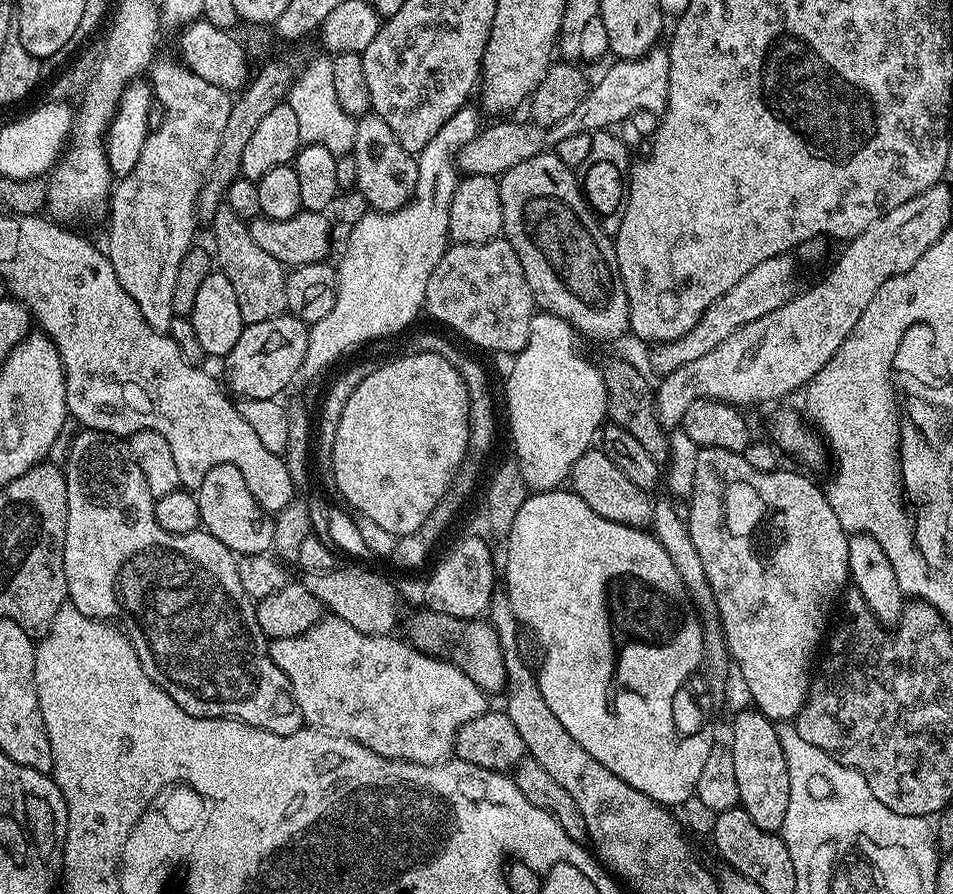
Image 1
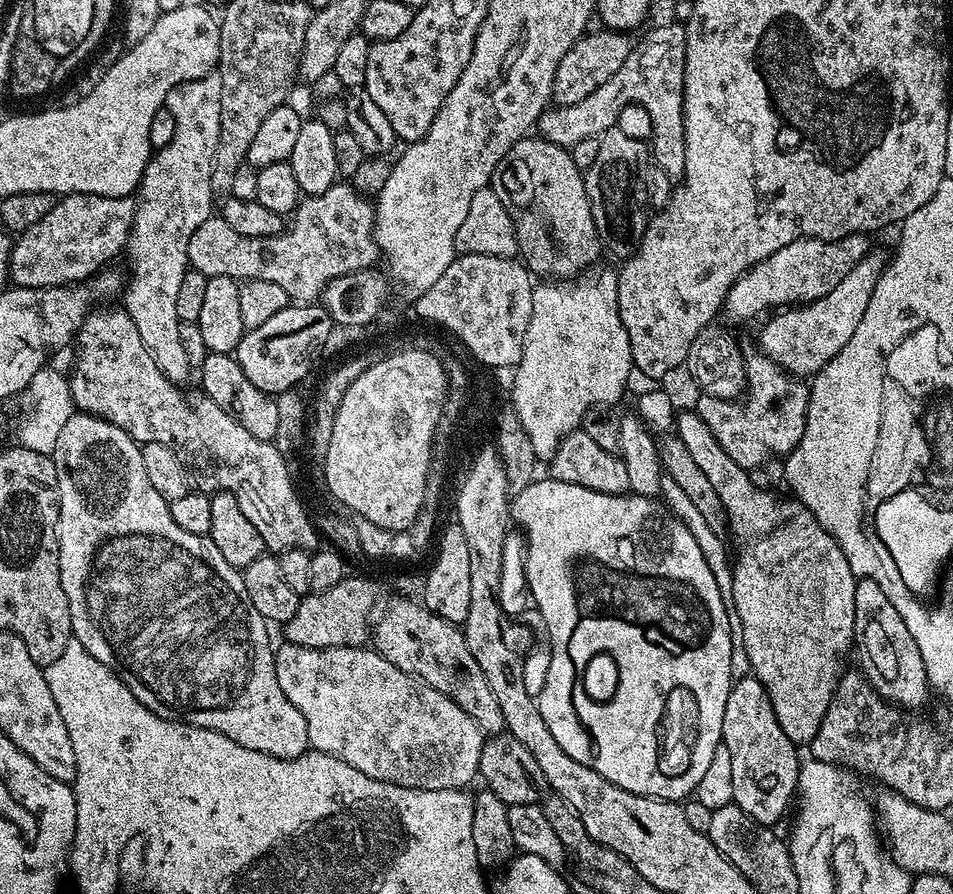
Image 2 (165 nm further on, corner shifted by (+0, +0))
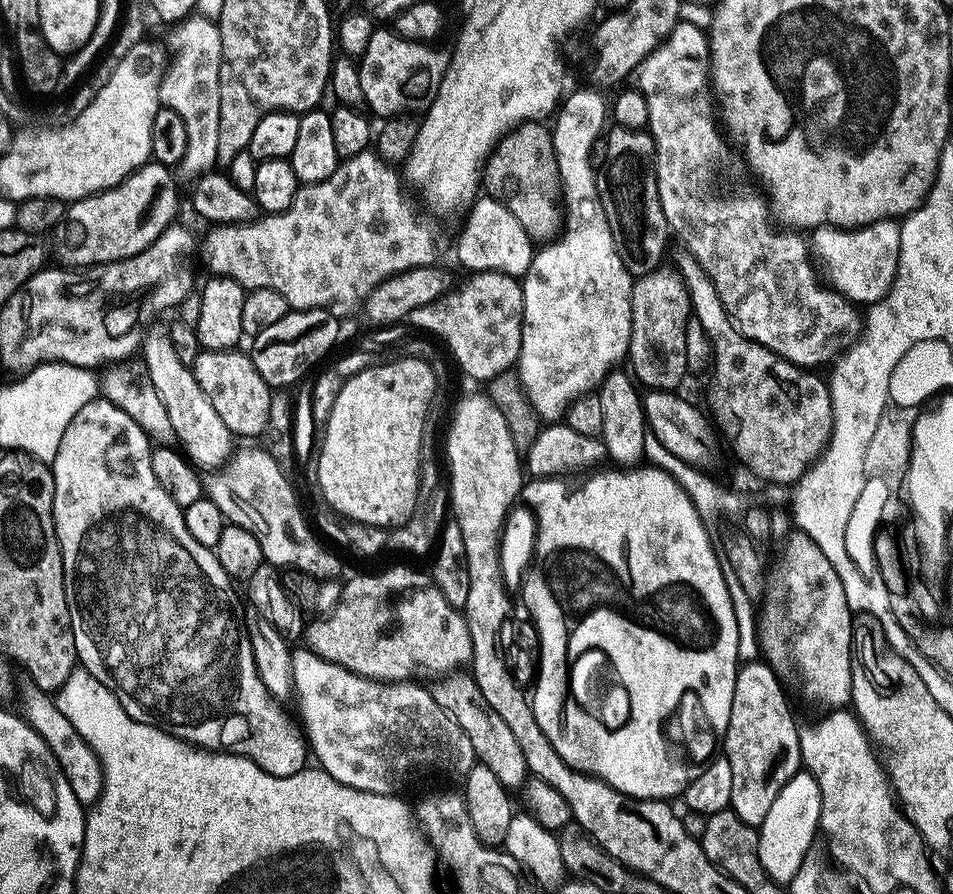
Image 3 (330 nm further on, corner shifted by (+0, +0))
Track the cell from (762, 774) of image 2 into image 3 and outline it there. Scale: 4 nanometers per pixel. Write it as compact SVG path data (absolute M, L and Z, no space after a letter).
M766 662L745 663L743 667L737 671L736 681L734 682L734 706L730 706L730 726L724 735L724 743L722 745L722 755L730 762L730 771L734 782L730 790L730 798L732 799L730 808L738 814L738 818L742 818L742 822L759 826L766 818L766 814L770 811L774 798L778 798L778 790L782 790L782 786L786 786L786 782L790 782L790 778L794 778L796 772L801 771L802 761L800 758L800 728L796 720L792 717L792 708L788 705L788 696L784 693L785 685L782 683L776 671L774 671Z

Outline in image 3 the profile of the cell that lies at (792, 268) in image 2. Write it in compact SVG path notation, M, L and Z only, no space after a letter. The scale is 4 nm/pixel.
M879 220L873 224L865 224L863 228L825 226L815 229L810 240L814 245L814 256L818 264L820 259L823 279L835 291L857 306L871 306L884 299L898 270L900 224L896 220Z

